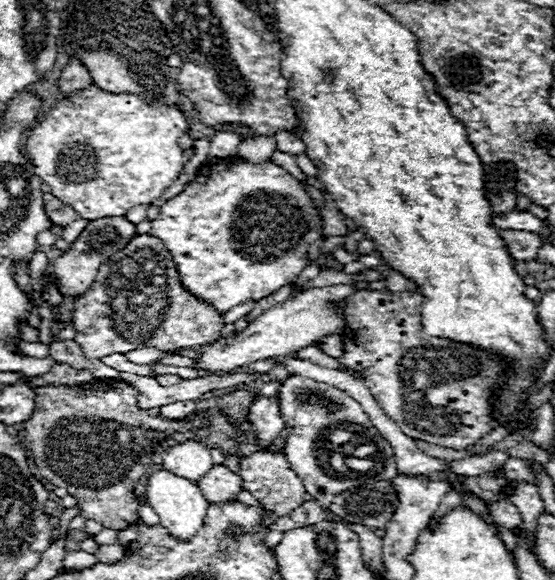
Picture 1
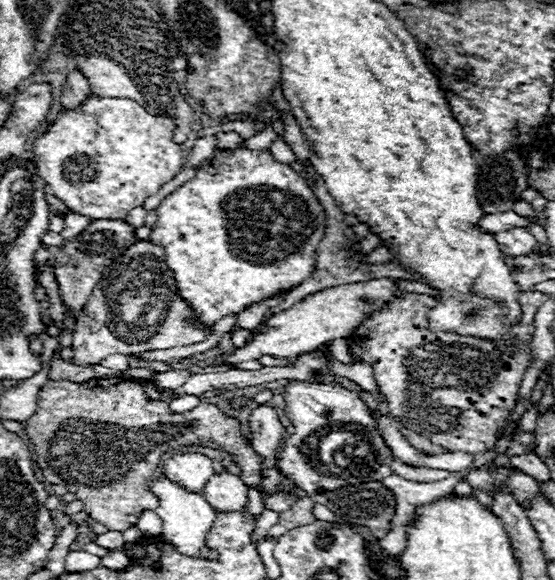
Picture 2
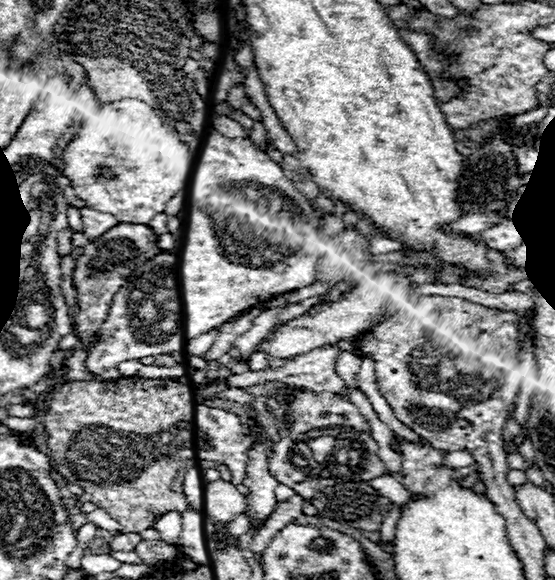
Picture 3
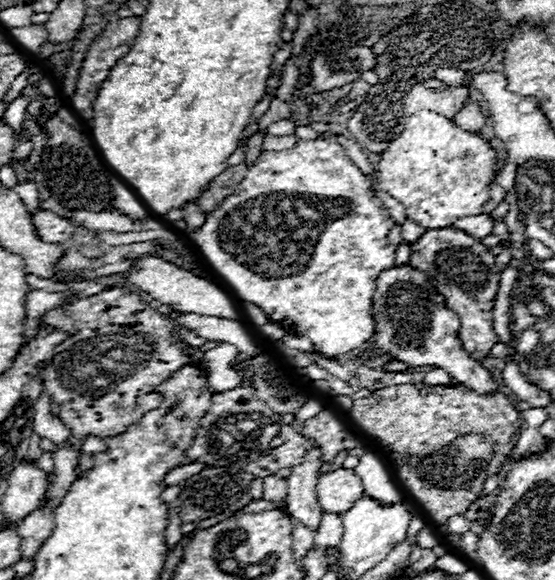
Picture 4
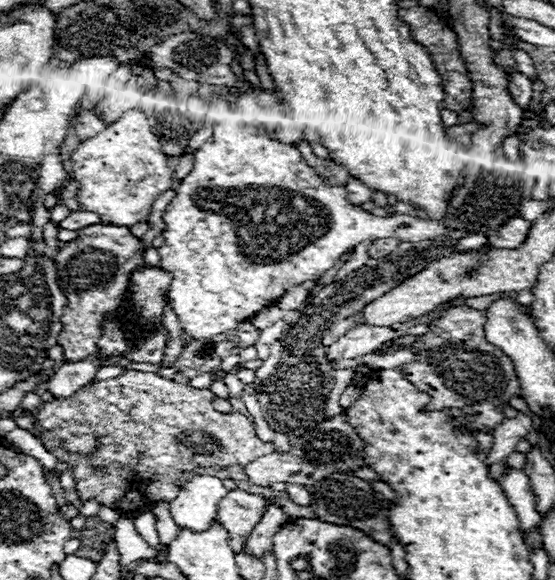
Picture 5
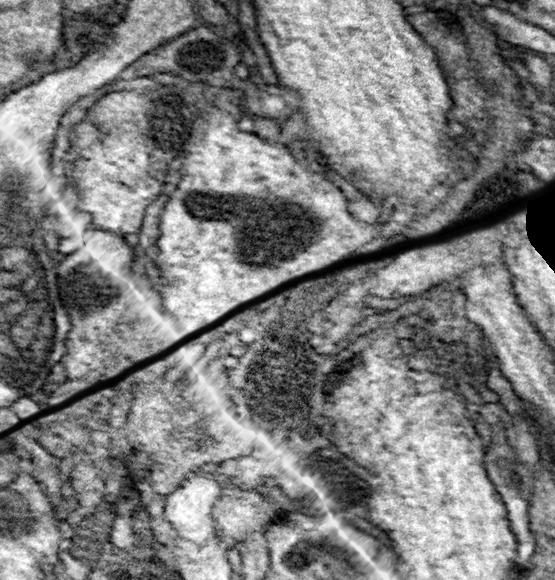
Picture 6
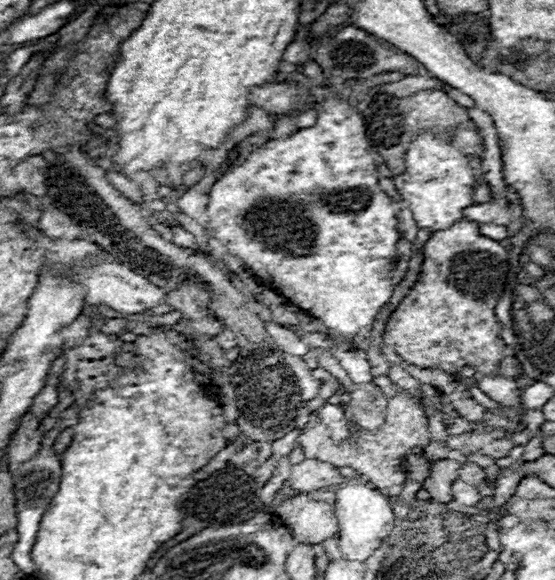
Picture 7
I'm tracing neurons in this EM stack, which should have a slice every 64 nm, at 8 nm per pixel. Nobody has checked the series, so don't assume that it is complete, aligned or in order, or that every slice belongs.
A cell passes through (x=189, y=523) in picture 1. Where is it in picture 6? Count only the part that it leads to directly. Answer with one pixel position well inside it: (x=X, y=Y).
(x=206, y=570)

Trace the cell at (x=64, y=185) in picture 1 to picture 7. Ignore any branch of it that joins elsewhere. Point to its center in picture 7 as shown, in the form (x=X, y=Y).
(x=437, y=185)

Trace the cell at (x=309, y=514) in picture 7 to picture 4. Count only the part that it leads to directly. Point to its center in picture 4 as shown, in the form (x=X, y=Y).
(x=338, y=492)

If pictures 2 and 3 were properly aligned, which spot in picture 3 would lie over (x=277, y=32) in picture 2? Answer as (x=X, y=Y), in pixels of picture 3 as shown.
(x=254, y=29)

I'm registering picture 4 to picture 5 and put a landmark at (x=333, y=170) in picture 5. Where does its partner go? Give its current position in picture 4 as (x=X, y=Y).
(x=216, y=179)

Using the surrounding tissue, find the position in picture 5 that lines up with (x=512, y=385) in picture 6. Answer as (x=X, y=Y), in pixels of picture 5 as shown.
(x=529, y=402)

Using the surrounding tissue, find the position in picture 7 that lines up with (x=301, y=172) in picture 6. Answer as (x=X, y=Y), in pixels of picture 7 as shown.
(x=254, y=166)

